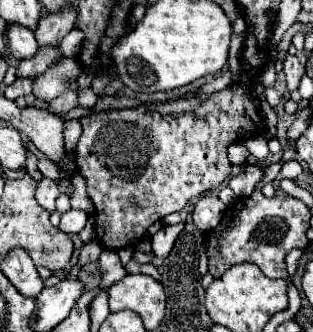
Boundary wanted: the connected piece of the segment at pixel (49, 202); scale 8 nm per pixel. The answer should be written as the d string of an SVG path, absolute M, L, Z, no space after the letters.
M41 179L41 183L37 185L37 203L39 203L45 211L53 213L53 211L55 211L55 199L57 199L57 197L59 197L59 189L57 189L55 181L51 181L51 179Z

